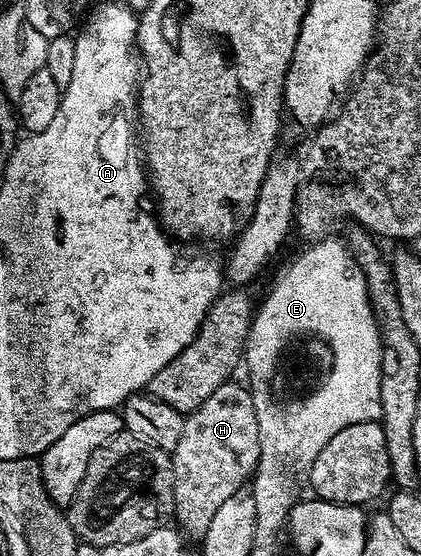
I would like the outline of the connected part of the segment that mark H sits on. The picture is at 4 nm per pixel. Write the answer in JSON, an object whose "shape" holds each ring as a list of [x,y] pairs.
{"shape":[[[226,381],[201,407],[186,414],[181,443],[170,450],[171,468],[175,471],[173,517],[176,522],[179,520],[178,528],[195,539],[203,538],[221,503],[244,488],[259,466],[259,424],[253,395],[246,384],[237,382]]]}

